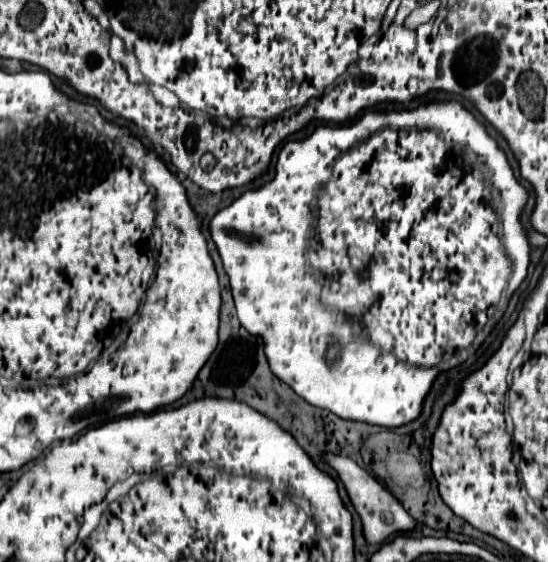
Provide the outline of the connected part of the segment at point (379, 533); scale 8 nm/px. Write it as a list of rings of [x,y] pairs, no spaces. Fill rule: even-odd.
[[[326,454],[326,460],[332,464],[332,468],[340,476],[340,480],[344,482],[344,486],[348,490],[348,496],[350,496],[356,512],[362,518],[364,536],[370,544],[382,544],[390,534],[410,532],[410,530],[416,528],[418,522],[402,508],[402,504],[372,474],[368,474],[364,468],[360,468],[354,460],[344,458],[344,456],[334,456],[334,454]]]

